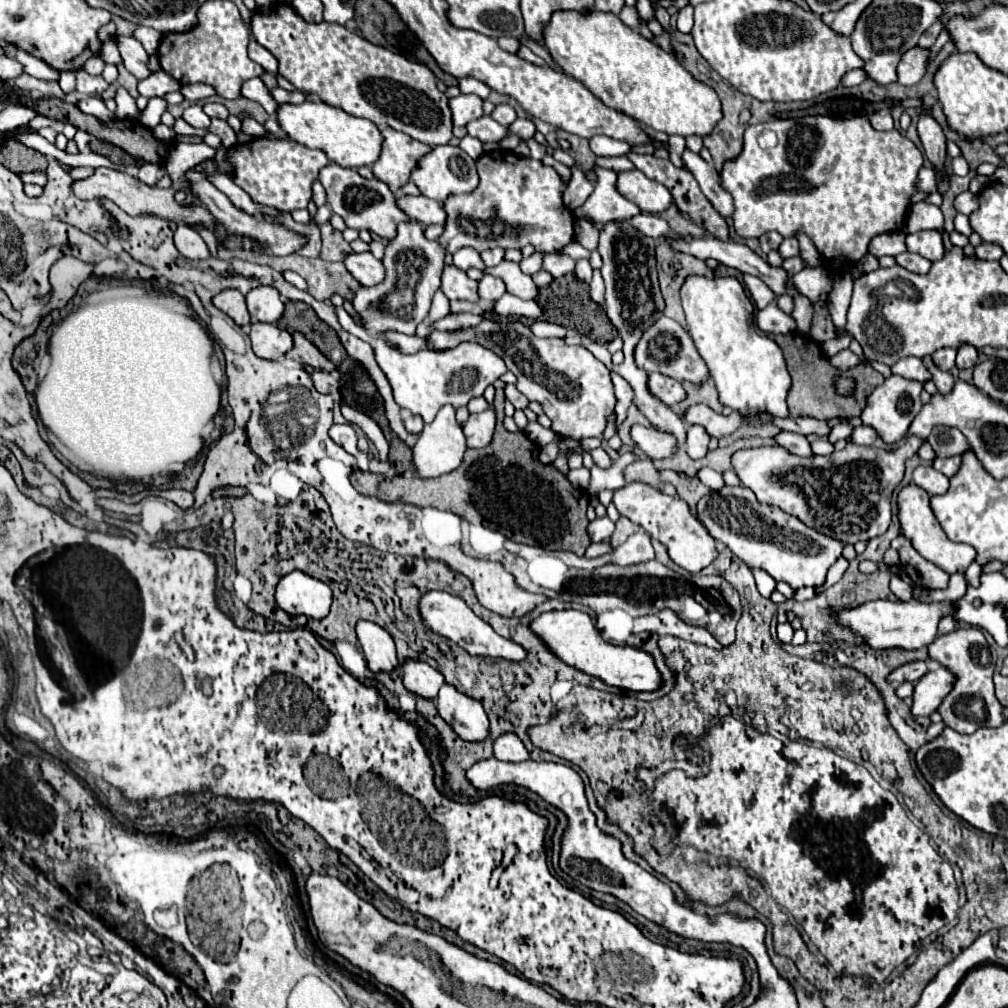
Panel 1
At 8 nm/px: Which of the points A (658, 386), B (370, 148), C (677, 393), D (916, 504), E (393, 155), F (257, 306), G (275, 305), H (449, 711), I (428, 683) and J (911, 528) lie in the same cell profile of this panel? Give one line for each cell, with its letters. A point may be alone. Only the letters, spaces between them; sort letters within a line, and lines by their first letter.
A C
B
D J
E
F G
H
I

